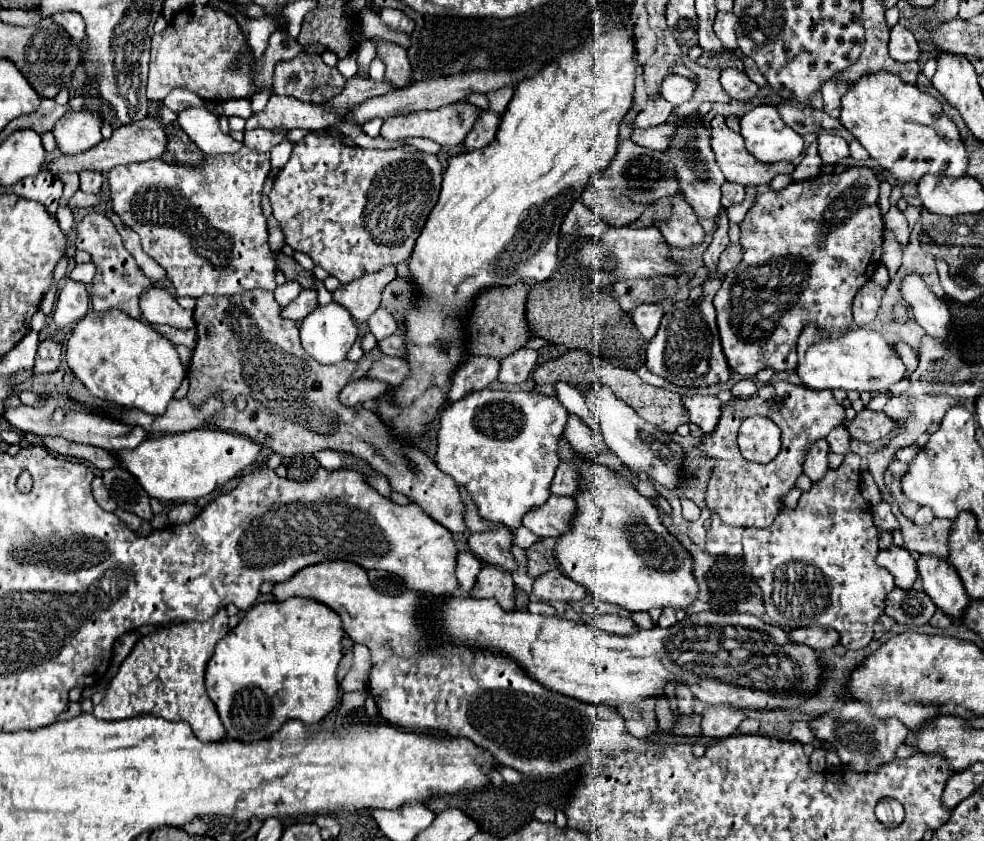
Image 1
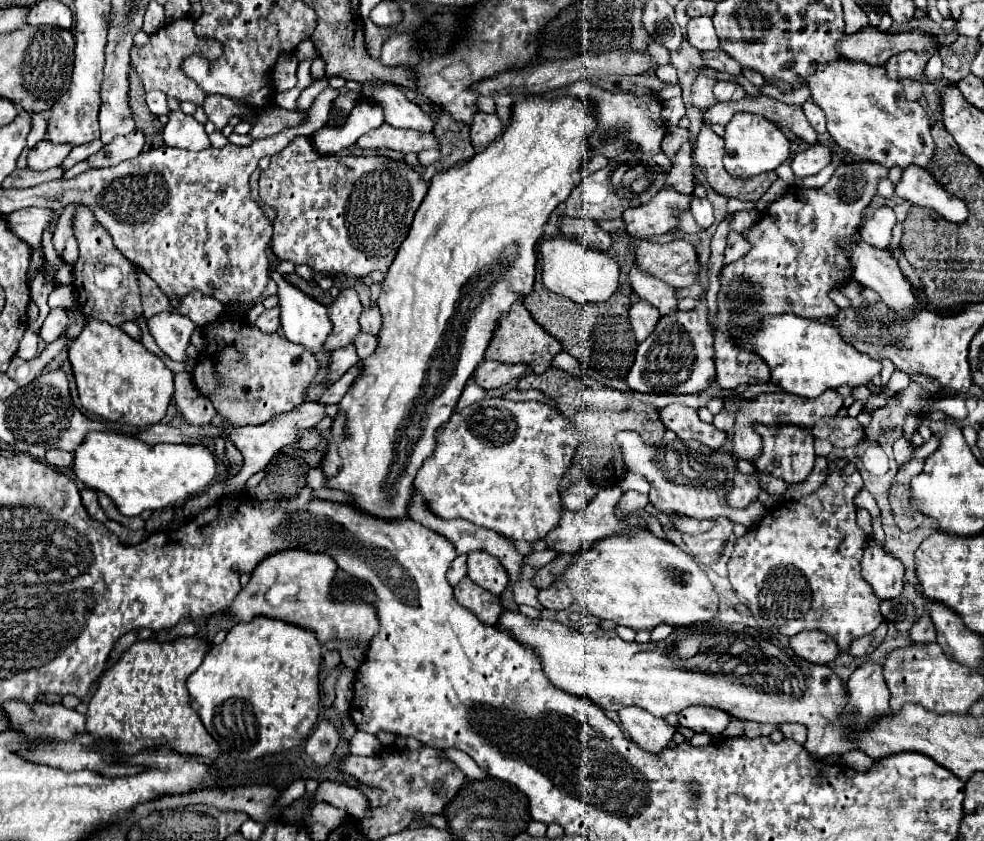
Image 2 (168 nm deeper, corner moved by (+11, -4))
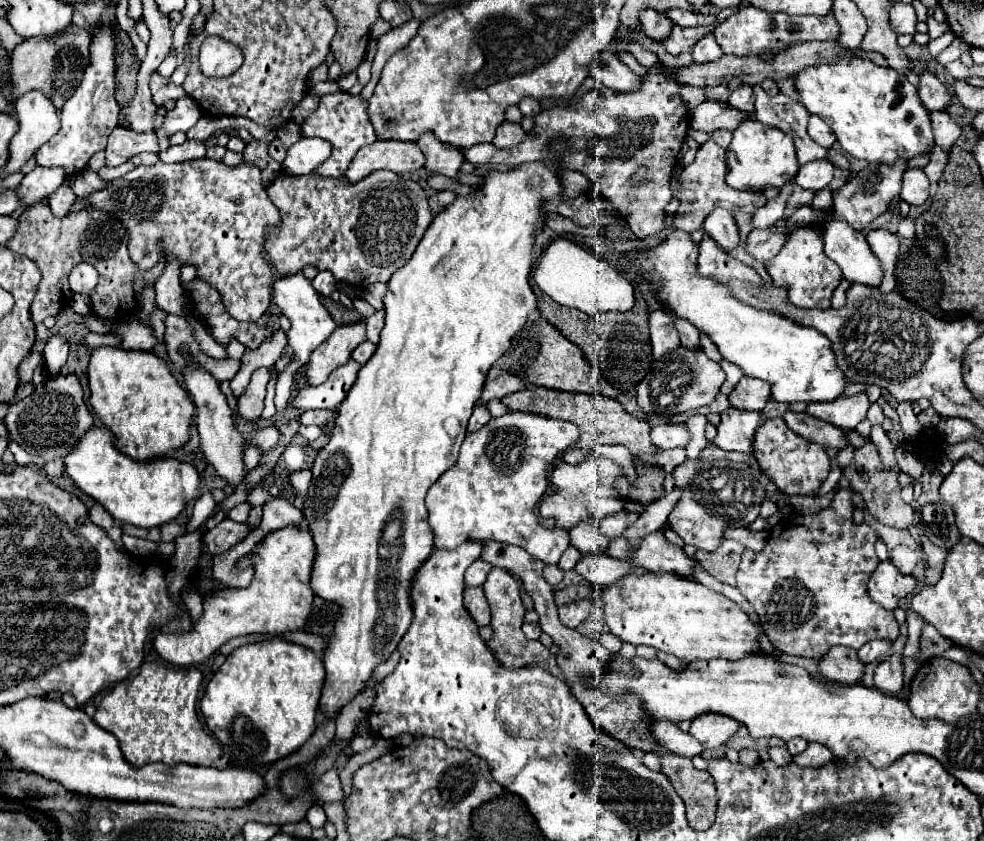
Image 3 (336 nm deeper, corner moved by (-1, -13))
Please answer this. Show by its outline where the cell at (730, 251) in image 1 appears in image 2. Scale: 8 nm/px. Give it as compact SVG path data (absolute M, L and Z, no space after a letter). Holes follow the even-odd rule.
M729 231L727 247L725 247L725 251L727 251L727 265L737 261L737 259L741 259L745 253L749 253L749 249L751 249L749 241L745 241L743 235L739 235L735 231Z

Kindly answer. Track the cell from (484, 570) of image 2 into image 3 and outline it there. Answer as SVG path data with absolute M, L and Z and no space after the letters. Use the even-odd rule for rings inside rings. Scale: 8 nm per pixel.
M493 568L483 584L485 590L485 598L491 604L491 628L495 630L493 640L489 640L489 648L497 654L497 658L505 664L505 666L527 666L527 664L535 664L541 660L549 658L549 648L543 646L539 640L529 640L525 638L525 634L521 632L521 624L523 624L523 616L525 616L525 608L521 604L519 598L519 584L517 580L501 570L501 568Z

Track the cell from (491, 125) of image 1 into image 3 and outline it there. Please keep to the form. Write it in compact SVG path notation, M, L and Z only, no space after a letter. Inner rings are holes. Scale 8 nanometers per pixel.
M503 122L497 132L495 132L495 138L493 138L493 146L497 148L511 148L511 146L517 146L521 140L525 138L525 132L519 124L513 124L513 122Z

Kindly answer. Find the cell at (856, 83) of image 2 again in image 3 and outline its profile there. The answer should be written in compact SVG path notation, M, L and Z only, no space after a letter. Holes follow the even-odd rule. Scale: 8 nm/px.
M867 58L851 62L823 62L815 68L805 68L795 78L801 104L811 114L819 114L833 132L841 148L867 162L883 162L893 166L897 160L927 156L935 136L927 108L917 98L917 88L905 74L877 66Z

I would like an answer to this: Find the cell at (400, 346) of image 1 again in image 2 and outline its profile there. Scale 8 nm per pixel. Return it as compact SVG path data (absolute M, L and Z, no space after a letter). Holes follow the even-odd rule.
M359 333L359 335L355 337L353 345L355 345L355 349L357 349L357 355L359 355L361 359L365 359L365 357L369 357L369 355L377 349L377 337L375 337L375 335L367 335L367 333Z

